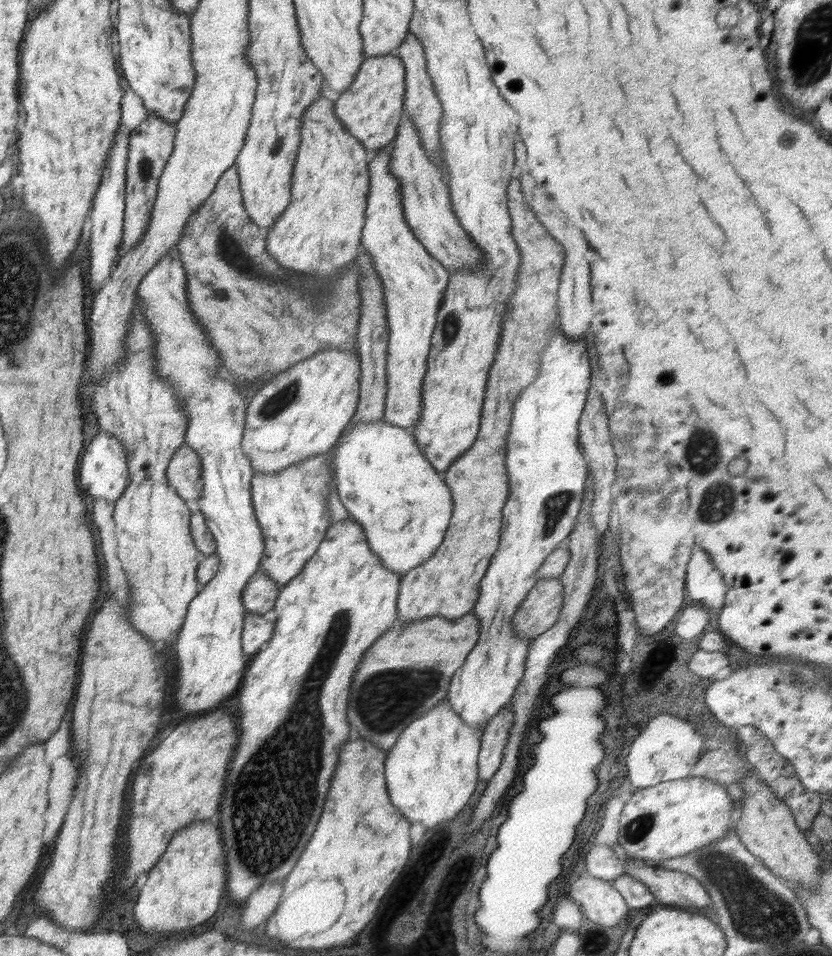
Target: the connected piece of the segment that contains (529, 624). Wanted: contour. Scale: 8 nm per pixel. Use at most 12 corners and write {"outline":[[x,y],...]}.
{"outline":[[560,578],[538,580],[512,615],[532,641],[558,620]]}

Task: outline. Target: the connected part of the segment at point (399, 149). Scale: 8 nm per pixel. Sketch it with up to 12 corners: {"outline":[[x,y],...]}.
{"outline":[[412,120],[397,130],[390,173],[417,240],[447,271],[484,253],[458,222],[444,172]]}

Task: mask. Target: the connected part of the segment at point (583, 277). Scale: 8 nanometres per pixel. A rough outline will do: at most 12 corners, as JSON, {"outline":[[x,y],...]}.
{"outline":[[534,214],[566,257],[556,293],[561,330],[593,324],[586,240],[564,218]]}

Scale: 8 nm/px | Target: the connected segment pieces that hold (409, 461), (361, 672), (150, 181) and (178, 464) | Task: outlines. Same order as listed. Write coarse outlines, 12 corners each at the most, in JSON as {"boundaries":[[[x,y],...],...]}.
{"boundaries":[[[348,424],[337,493],[404,577],[444,540],[453,501],[411,430]],[[473,612],[397,622],[350,686],[353,735],[387,752],[480,639]],[[148,112],[130,133],[124,237],[117,261],[142,241],[174,123]],[[180,445],[166,471],[168,485],[193,504],[204,478],[198,454]]]}

